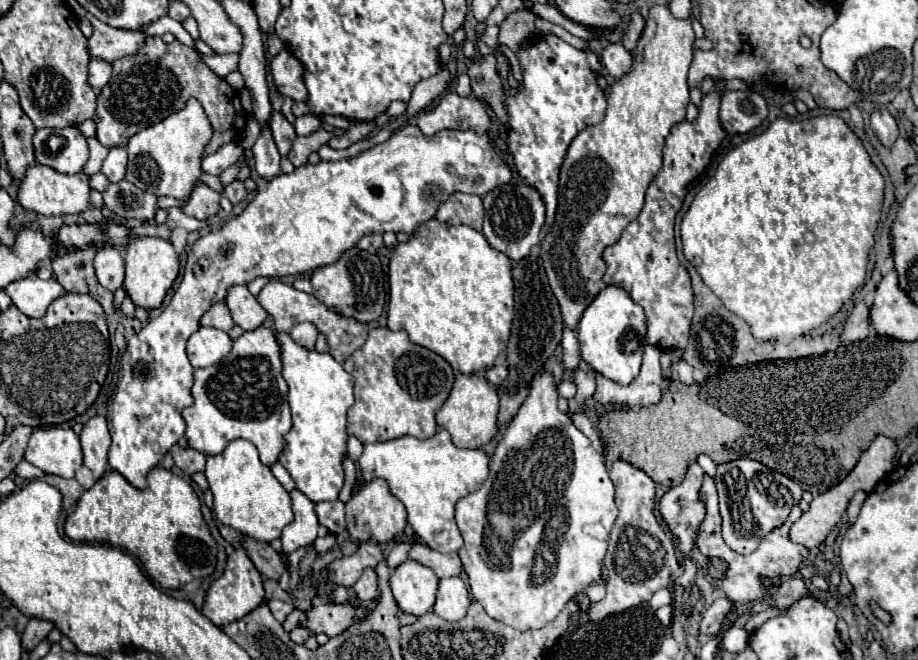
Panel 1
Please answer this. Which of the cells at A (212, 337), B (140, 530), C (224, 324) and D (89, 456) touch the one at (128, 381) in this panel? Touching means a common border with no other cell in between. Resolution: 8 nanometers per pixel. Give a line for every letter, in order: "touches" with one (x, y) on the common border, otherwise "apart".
A: touches (185, 349)
B: touches (130, 482)
C: touches (208, 309)
D: touches (111, 441)

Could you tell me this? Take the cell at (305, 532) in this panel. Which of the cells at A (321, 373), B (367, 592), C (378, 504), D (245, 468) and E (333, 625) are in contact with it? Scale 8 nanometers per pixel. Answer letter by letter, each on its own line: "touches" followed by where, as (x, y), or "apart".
A: touches (305, 495)
B: apart
C: apart
D: touches (292, 513)
E: apart

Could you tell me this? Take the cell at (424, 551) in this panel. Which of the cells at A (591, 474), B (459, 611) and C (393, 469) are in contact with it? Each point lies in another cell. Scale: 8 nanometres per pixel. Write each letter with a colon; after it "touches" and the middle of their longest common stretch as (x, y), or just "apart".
A: touches (460, 562)
B: touches (451, 576)
C: touches (436, 549)

